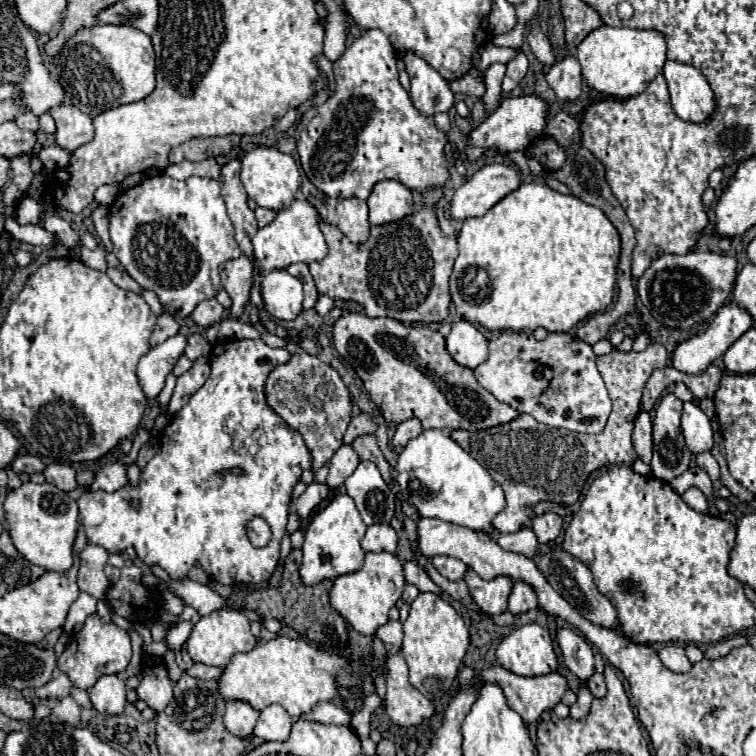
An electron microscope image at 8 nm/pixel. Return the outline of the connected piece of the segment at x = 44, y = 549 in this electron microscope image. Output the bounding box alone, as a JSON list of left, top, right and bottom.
[4,482,80,572]

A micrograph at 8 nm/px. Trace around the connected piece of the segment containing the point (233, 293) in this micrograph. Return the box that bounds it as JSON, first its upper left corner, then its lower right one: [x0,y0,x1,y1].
[220,256,252,316]

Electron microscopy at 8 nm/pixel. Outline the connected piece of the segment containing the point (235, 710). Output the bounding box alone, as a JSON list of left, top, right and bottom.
[224,700,260,736]

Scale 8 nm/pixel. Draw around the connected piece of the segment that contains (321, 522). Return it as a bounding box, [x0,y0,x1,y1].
[300,494,366,584]

